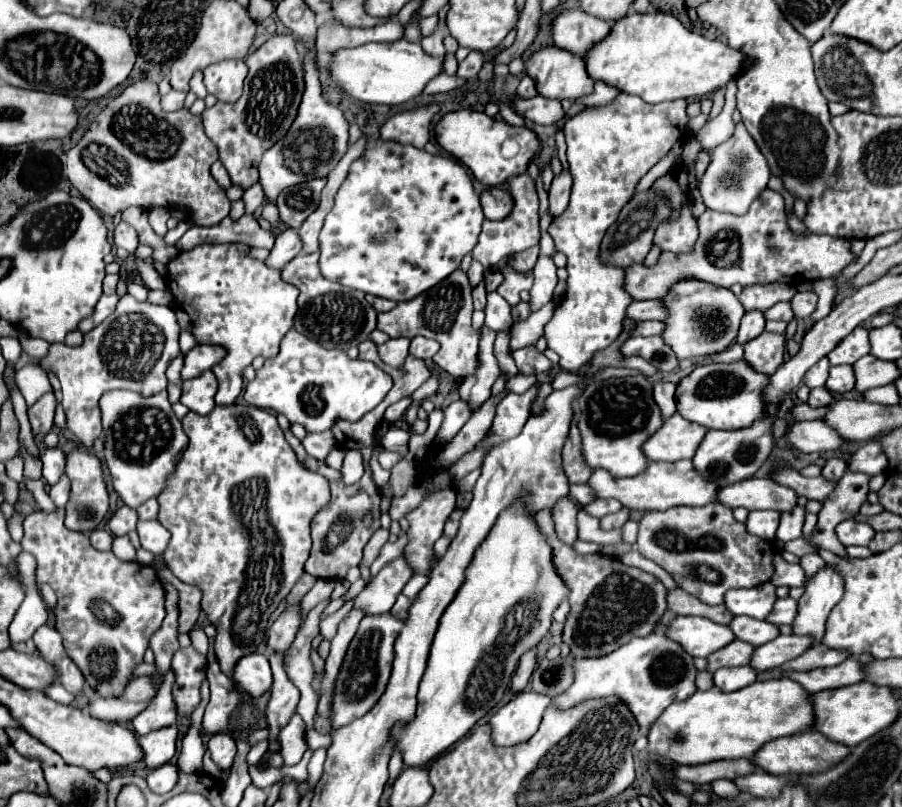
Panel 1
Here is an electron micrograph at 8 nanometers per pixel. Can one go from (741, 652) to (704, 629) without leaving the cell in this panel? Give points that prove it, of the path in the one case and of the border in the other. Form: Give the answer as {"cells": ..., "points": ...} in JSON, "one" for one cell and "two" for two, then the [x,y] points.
{"cells":"two","points":[[706,658],[708,655],[715,653],[718,649],[722,649],[722,647],[734,641],[735,638]]}

